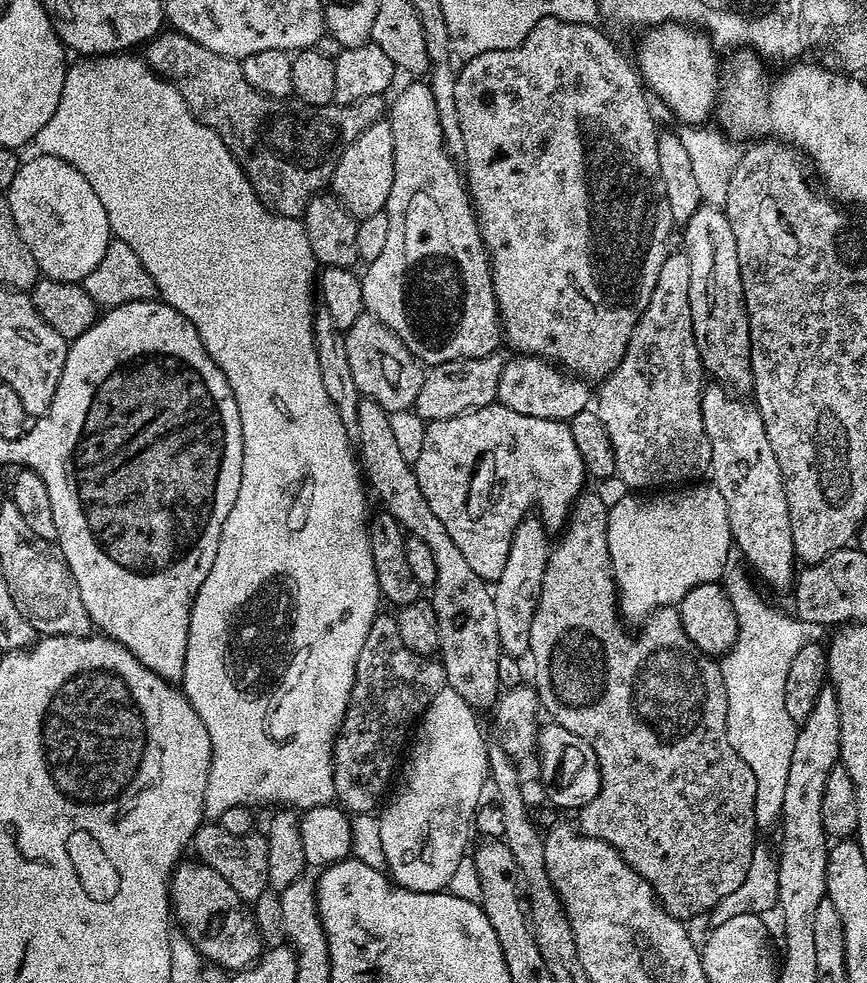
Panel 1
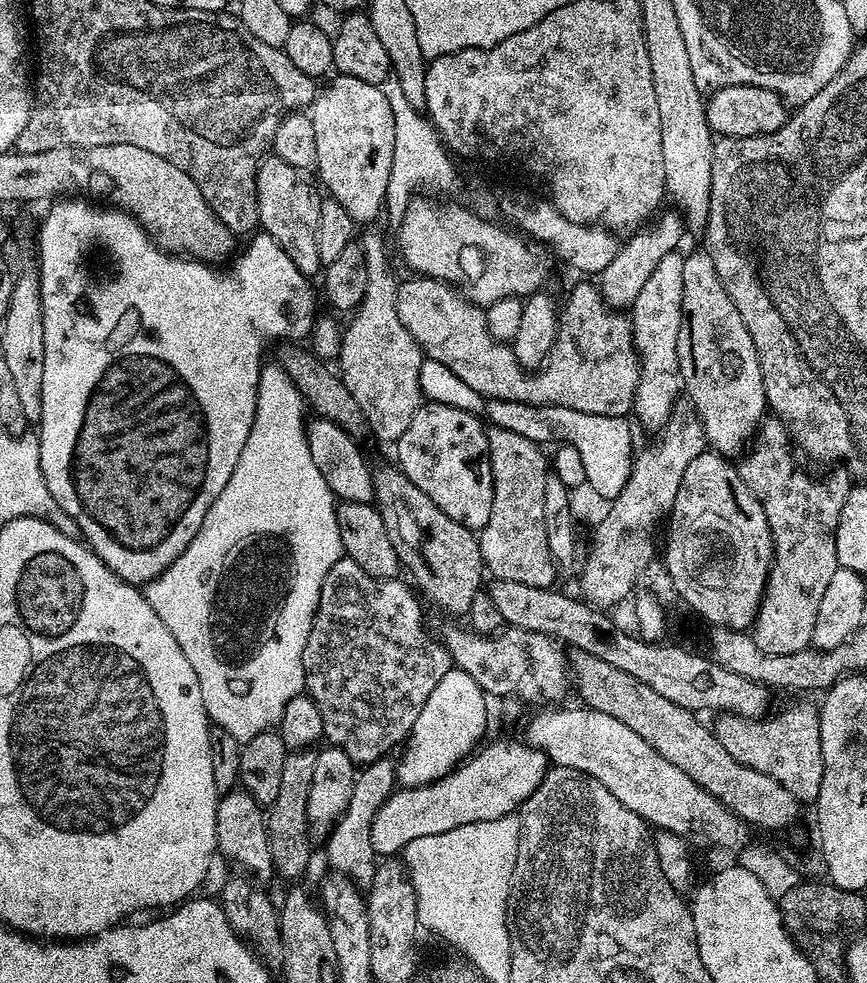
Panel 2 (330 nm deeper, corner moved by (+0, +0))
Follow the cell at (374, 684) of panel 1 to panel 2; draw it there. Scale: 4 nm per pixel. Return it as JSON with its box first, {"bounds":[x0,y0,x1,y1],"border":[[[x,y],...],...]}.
{"bounds":[302,558,454,766],"border":[[[347,558],[334,562],[326,582],[322,582],[318,610],[302,654],[306,692],[322,714],[323,739],[331,747],[346,750],[357,766],[385,759],[391,748],[399,749],[407,741],[422,706],[426,706],[426,698],[454,666],[446,646],[437,637],[435,640],[424,625],[425,605],[402,581],[375,580],[358,562]]]}

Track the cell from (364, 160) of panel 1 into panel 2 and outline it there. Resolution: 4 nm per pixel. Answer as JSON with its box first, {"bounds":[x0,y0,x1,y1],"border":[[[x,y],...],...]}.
{"bounds":[310,75,394,225],"border":[[[337,75],[336,80],[329,79],[328,85],[317,91],[310,105],[310,115],[314,126],[314,142],[318,145],[318,162],[315,175],[320,175],[319,183],[324,183],[323,191],[333,200],[337,200],[350,214],[357,225],[368,224],[376,215],[385,211],[387,187],[394,157],[394,117],[390,110],[383,87],[370,82],[358,82],[358,78]]]}

